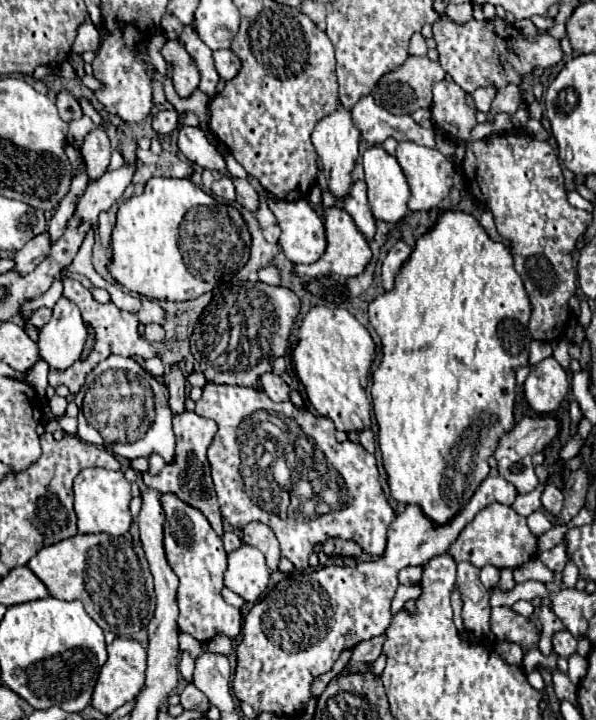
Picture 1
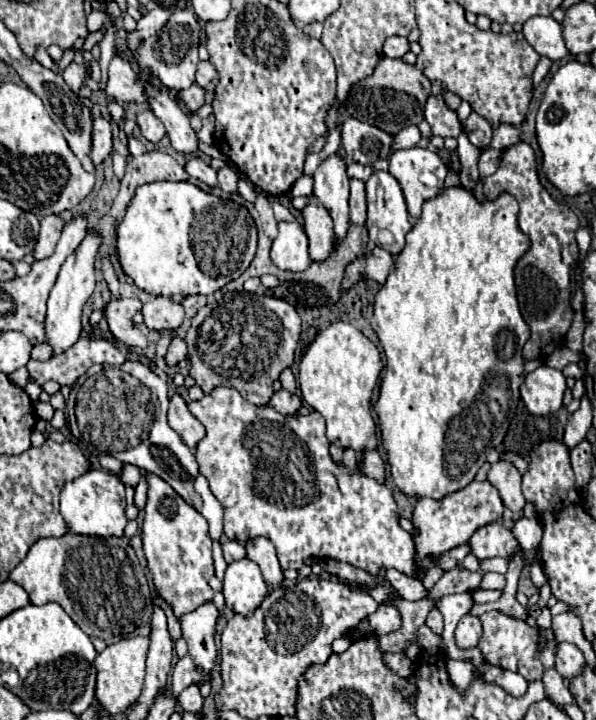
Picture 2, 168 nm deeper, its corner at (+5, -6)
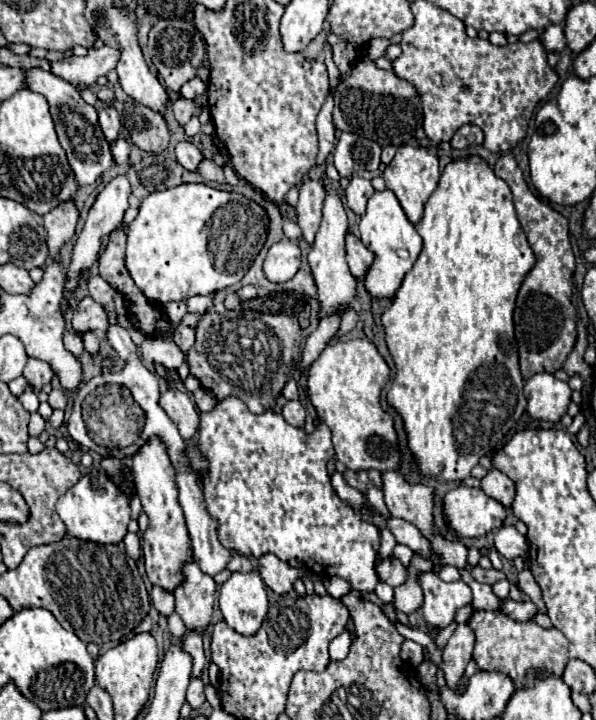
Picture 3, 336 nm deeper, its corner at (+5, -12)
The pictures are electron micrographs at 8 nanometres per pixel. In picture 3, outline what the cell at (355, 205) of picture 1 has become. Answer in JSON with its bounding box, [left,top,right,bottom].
[346,178,374,216]

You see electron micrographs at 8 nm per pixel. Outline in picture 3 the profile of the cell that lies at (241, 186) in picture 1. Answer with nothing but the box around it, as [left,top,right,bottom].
[198,160,226,184]

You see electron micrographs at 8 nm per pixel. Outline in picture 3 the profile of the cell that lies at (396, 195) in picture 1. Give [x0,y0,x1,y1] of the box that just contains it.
[360,190,422,298]

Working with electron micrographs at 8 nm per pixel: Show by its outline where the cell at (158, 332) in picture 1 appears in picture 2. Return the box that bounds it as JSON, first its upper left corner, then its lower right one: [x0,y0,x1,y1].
[104,298,146,348]

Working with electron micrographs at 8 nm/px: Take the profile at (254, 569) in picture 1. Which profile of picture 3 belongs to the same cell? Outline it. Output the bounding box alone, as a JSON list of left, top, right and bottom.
[218,570,268,636]

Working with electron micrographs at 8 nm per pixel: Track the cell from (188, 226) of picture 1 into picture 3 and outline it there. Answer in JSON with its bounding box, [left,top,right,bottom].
[126,184,266,304]

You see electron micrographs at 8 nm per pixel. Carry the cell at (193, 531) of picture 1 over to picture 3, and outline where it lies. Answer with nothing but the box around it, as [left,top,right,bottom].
[130,440,194,592]

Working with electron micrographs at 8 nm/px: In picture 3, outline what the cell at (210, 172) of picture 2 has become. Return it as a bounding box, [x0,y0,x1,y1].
[176,142,204,172]

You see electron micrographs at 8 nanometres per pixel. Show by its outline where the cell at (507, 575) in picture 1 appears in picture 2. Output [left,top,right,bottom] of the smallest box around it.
[480,558,508,574]

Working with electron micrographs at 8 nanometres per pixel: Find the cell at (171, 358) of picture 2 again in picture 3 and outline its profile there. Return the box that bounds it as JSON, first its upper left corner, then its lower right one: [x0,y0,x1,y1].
[172,326,194,354]

